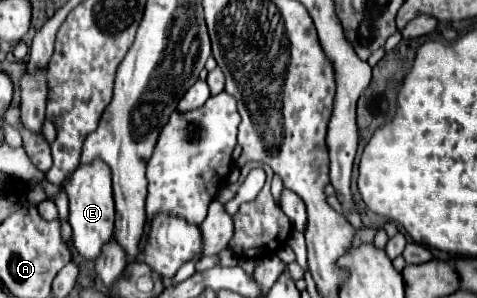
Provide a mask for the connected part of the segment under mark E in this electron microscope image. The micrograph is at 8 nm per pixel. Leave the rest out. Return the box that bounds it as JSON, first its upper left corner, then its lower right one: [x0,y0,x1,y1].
[66,162,114,262]

